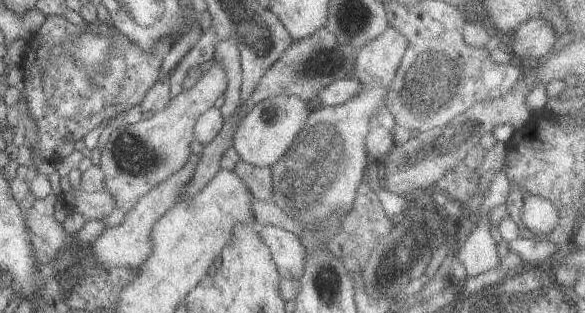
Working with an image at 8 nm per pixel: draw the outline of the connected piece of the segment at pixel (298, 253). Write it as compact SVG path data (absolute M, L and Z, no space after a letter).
M261 226L257 229L259 238L269 249L279 277L298 280L303 274L306 253L297 235L274 226Z

